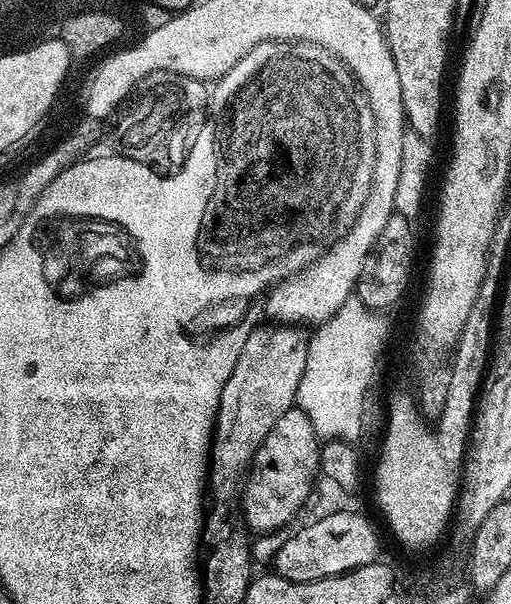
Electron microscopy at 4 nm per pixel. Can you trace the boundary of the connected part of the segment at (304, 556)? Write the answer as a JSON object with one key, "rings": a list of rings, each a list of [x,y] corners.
{"rings":[[[331,512],[305,525],[300,532],[292,531],[288,535],[281,550],[273,557],[273,572],[289,582],[313,582],[352,572],[379,559],[379,536],[361,513]]]}

